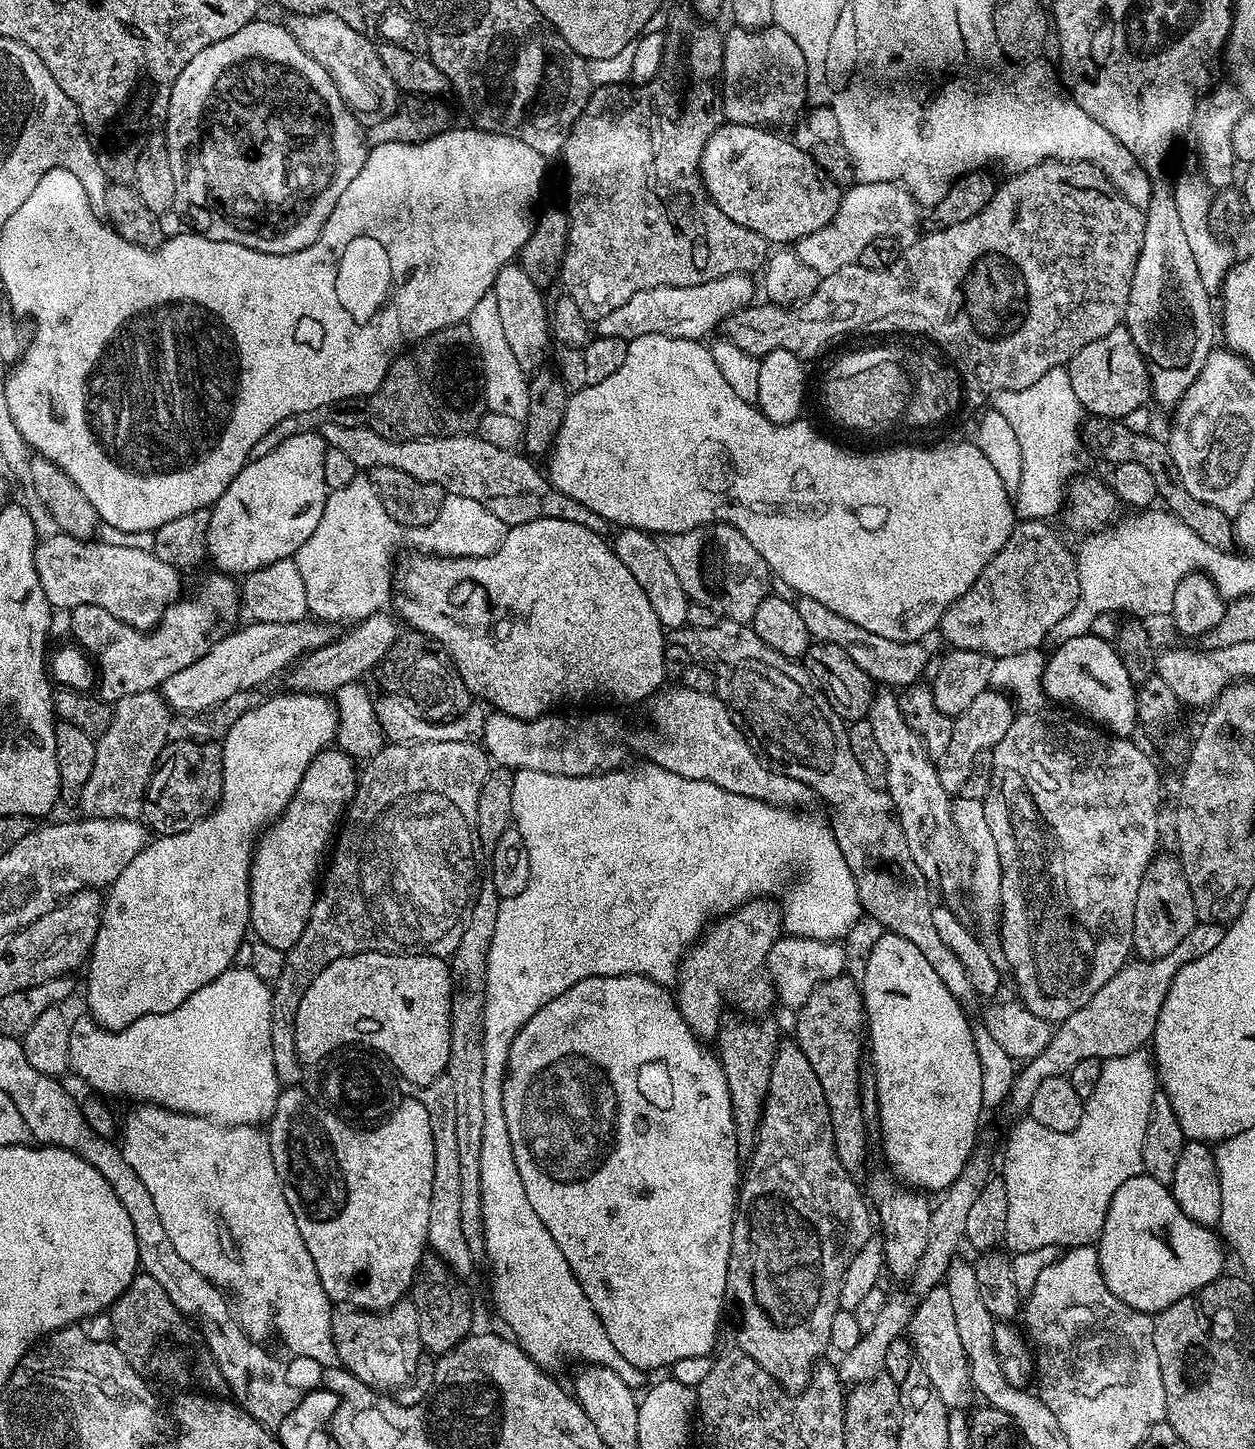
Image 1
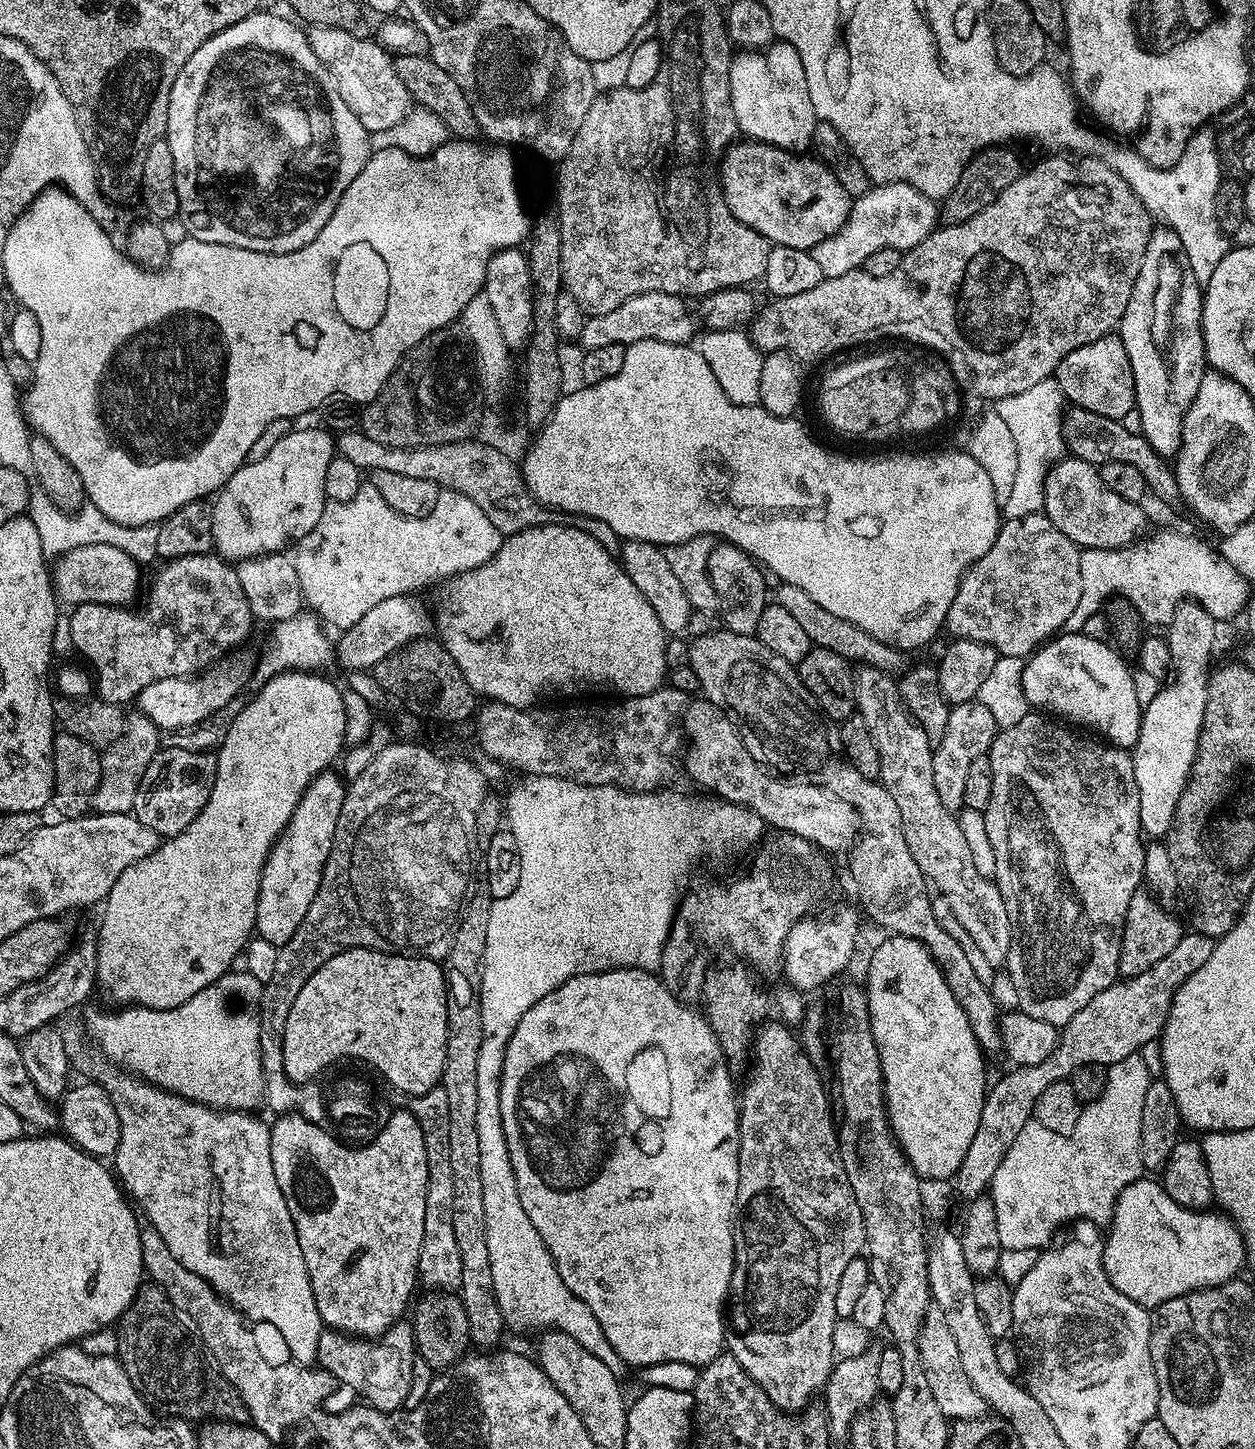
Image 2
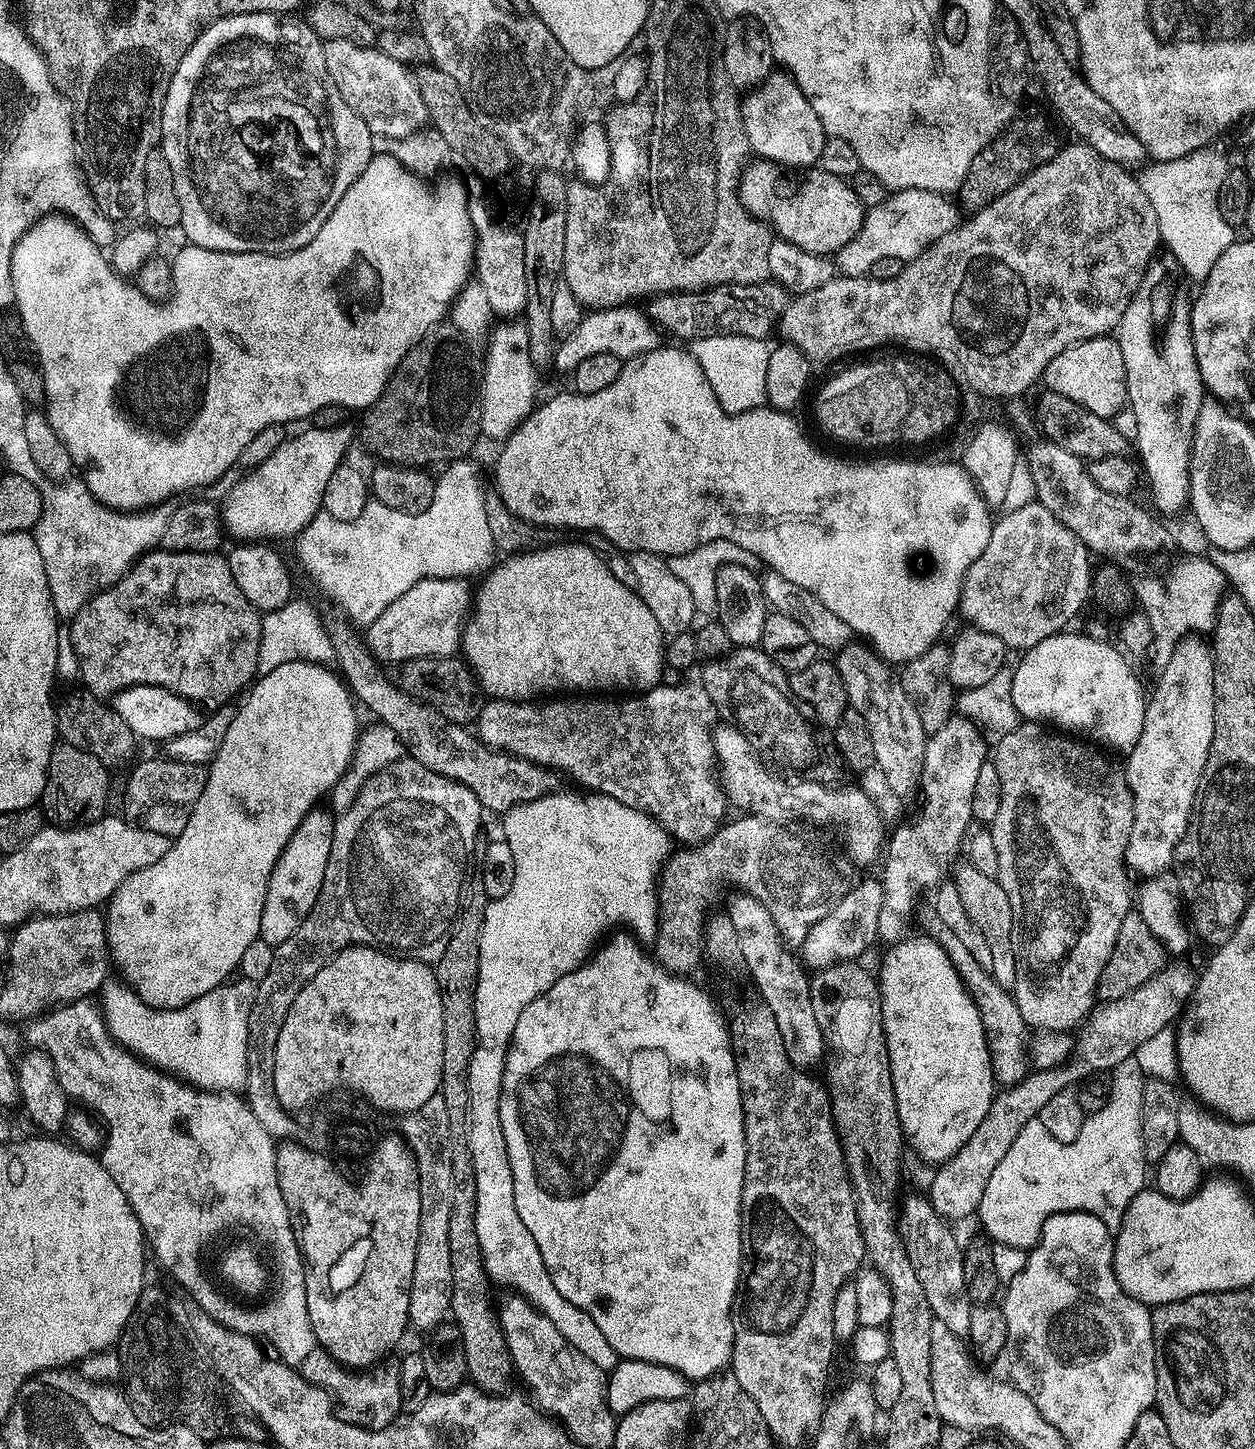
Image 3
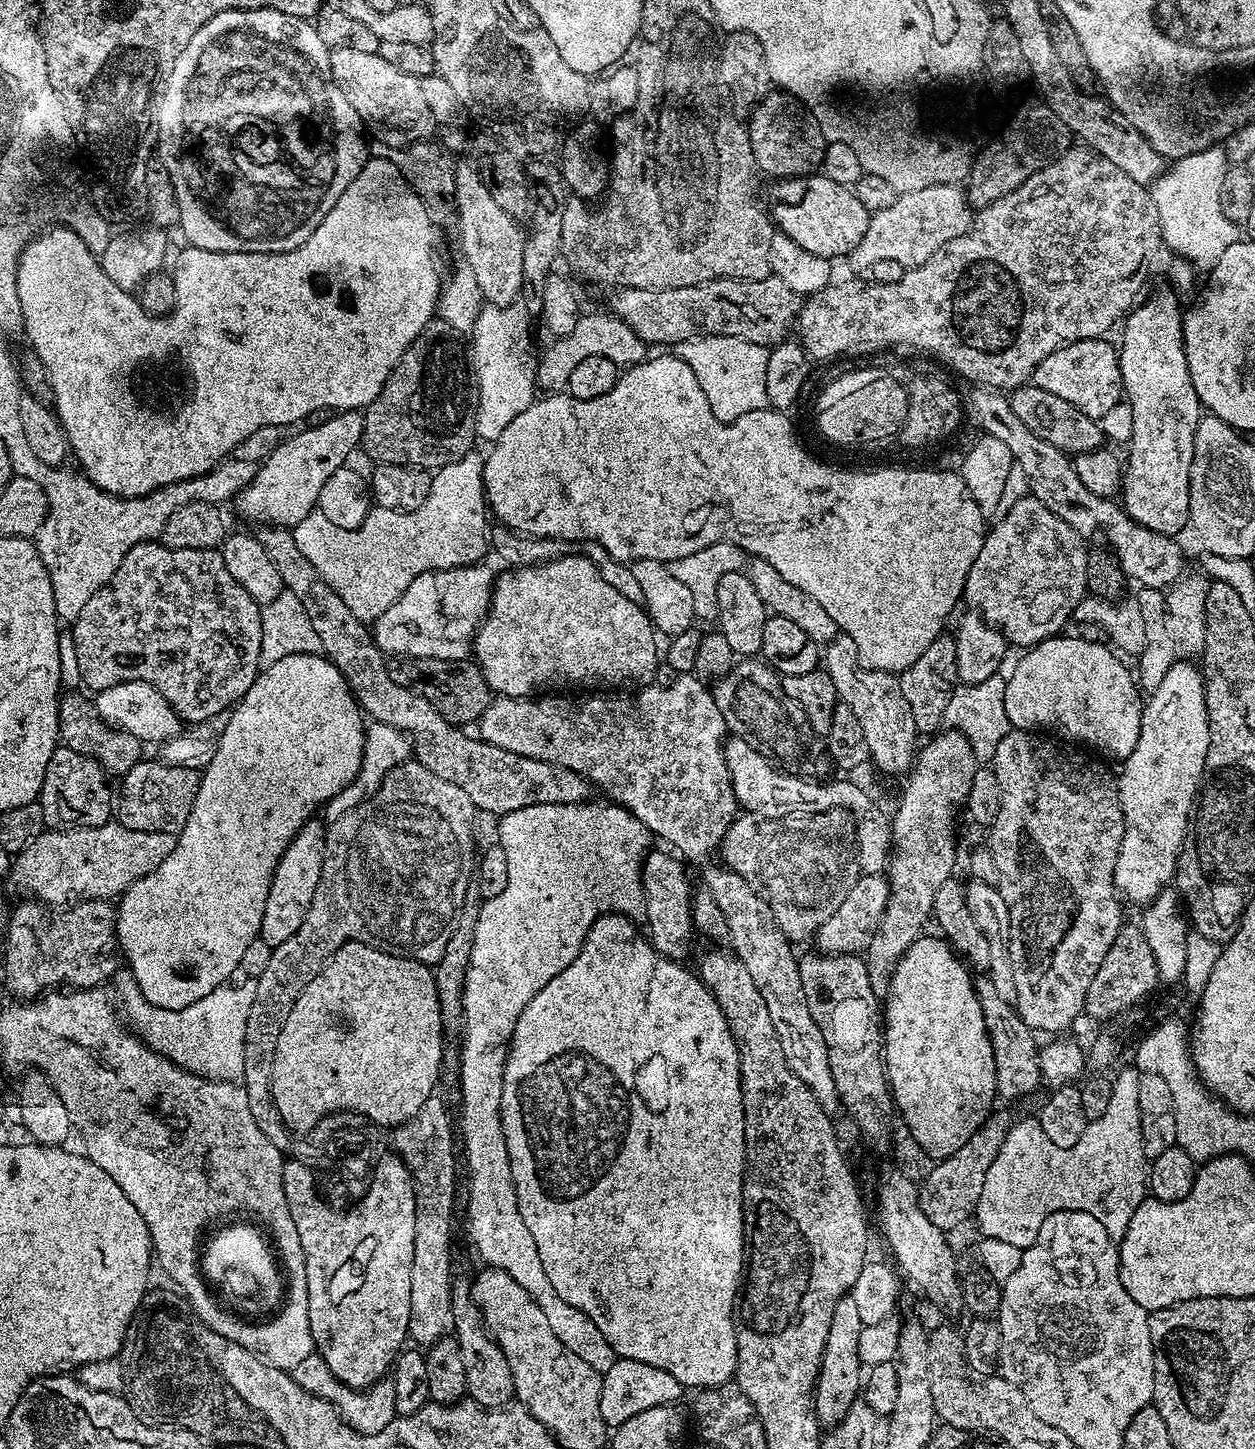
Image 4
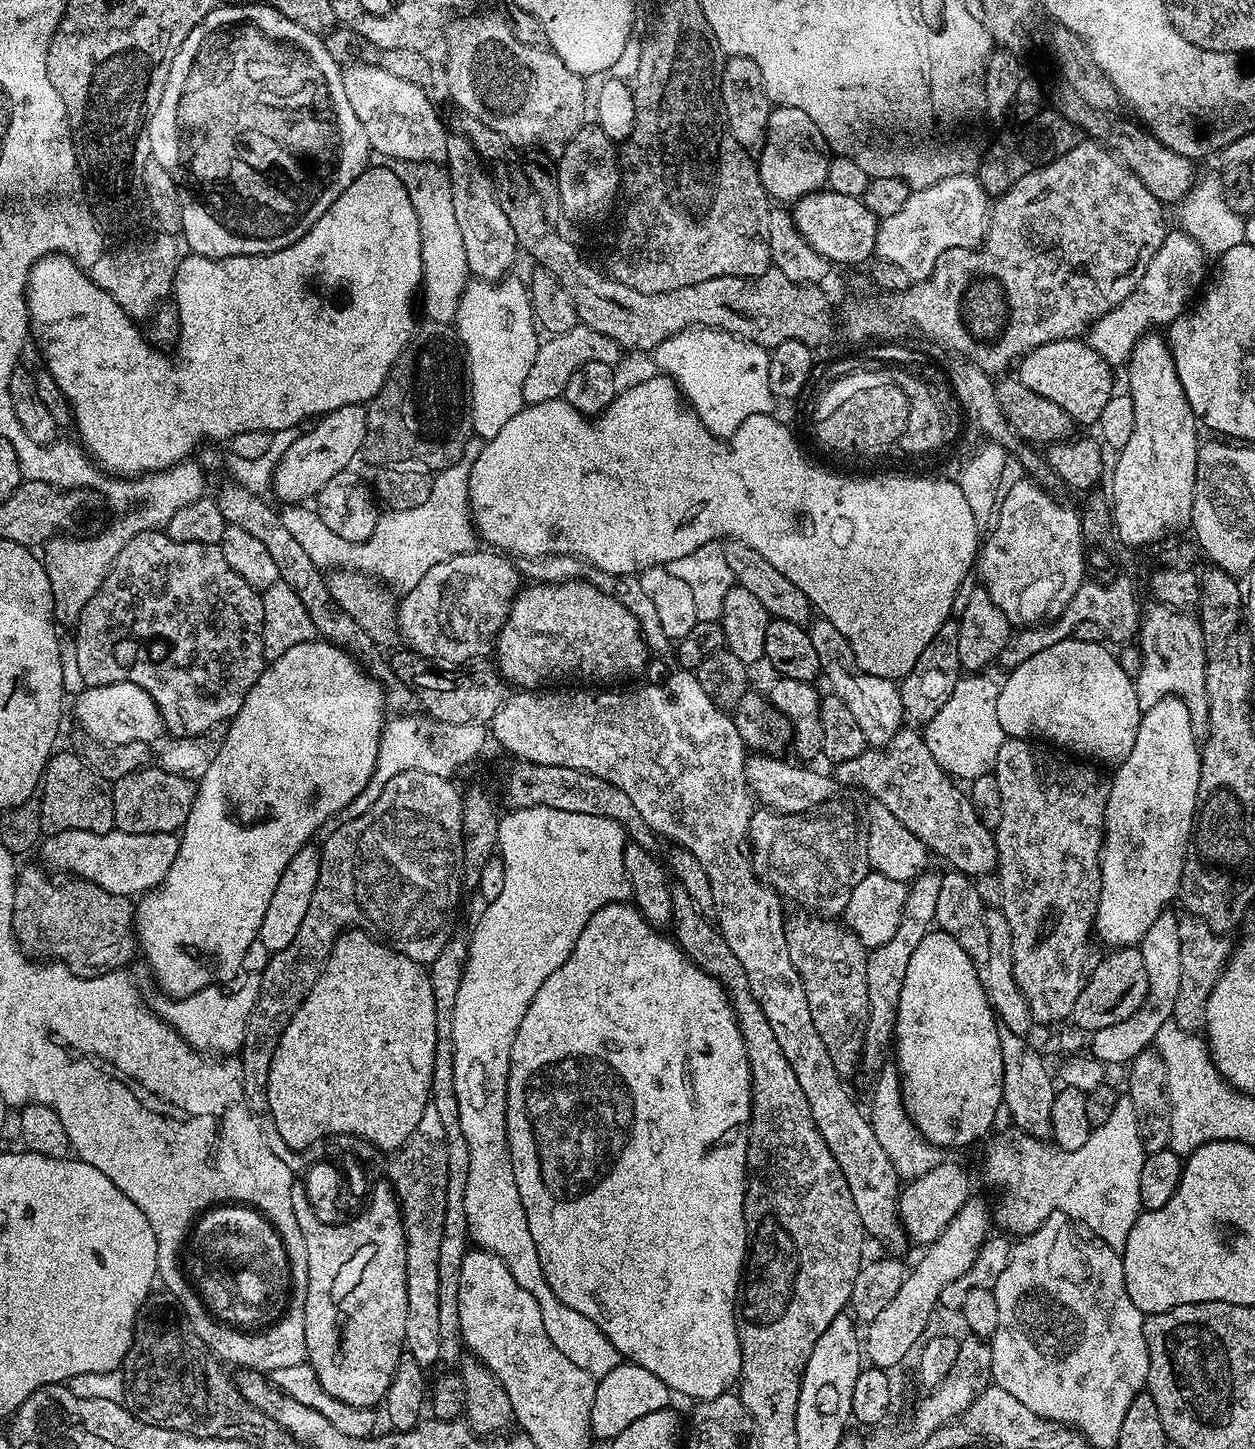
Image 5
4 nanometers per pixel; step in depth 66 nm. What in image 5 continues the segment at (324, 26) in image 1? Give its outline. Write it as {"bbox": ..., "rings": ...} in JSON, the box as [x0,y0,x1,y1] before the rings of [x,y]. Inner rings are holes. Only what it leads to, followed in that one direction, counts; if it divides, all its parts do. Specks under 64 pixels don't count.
{"bbox":[343,62,450,162],"rings":[[[353,62],[347,65],[347,67],[343,69],[343,73],[344,73],[344,85],[346,86],[346,98],[350,98],[350,106],[354,106],[354,114],[358,114],[358,118],[361,120],[361,122],[364,123],[364,129],[366,130],[366,138],[368,139],[368,143],[373,153],[381,152],[381,154],[384,155],[384,158],[387,158],[388,160],[415,160],[417,162],[444,162],[444,161],[447,161],[448,155],[446,154],[446,142],[448,141],[450,132],[449,132],[449,129],[446,127],[446,124],[445,124],[446,129],[444,129],[444,124],[442,121],[440,121],[440,116],[438,113],[436,113],[436,108],[434,105],[432,105],[432,100],[430,97],[428,97],[429,93],[425,91],[425,89],[419,88],[418,86],[414,86],[414,82],[406,82],[404,81],[403,78],[398,78],[394,74],[389,74],[387,70],[382,70],[380,68],[379,63],[376,63],[376,62]]]}

